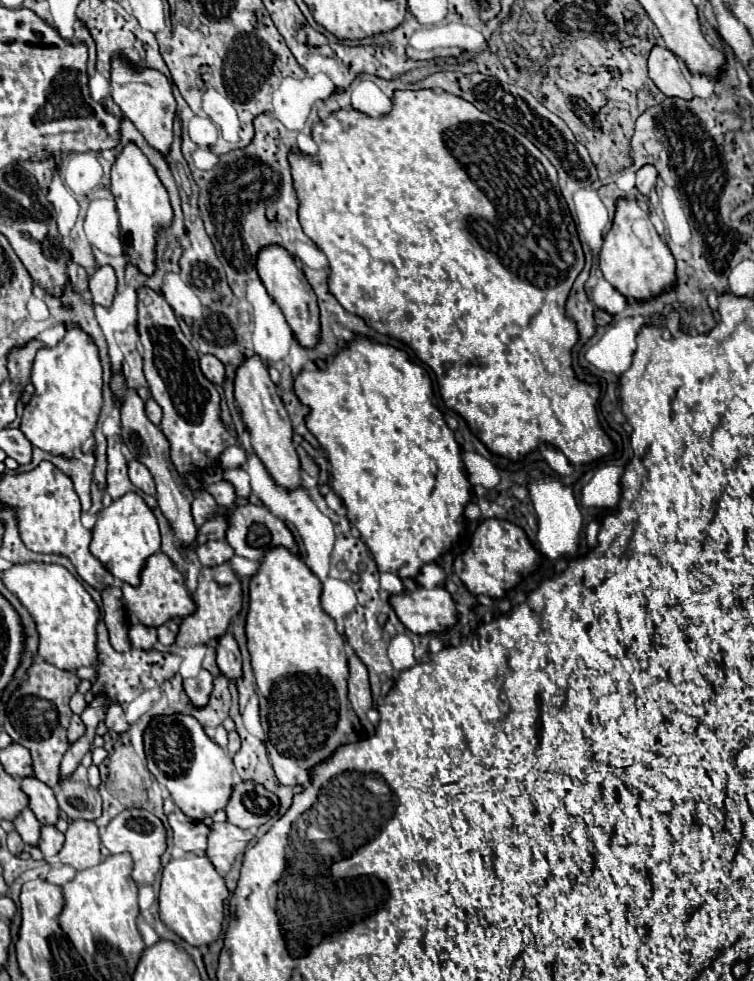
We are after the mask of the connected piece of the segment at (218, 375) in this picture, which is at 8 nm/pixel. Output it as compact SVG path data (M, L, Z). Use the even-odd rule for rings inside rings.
M202 355L200 359L200 369L202 373L216 385L220 385L224 381L224 365L220 363L220 359L216 359L214 355Z

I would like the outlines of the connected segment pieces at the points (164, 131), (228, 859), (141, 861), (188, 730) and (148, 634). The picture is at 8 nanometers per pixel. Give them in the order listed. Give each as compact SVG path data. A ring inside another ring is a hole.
M114 55L110 63L110 83L114 89L112 97L124 117L132 119L132 123L146 137L146 141L162 155L166 155L168 147L172 145L172 119L176 113L176 101L172 97L170 81L156 69L138 67L122 55Z
M228 821L210 825L206 855L220 875L226 875L230 871L236 855L246 851L250 839L252 833L248 829L240 829Z
M126 809L108 823L108 827L100 835L100 839L102 839L102 845L110 853L128 851L132 855L132 859L134 859L132 877L136 883L152 883L154 881L154 875L160 869L160 857L166 851L166 829L154 813L144 811L144 809Z
M174 713L174 715L158 715L152 717L148 727L144 729L144 749L146 749L146 759L148 759L148 769L156 777L160 785L164 785L174 803L190 817L190 819L204 819L212 817L218 809L224 809L230 793L232 793L232 771L234 763L228 755L226 749L222 749L214 739L210 739L202 725L198 723L196 717L184 715L184 713Z
M138 621L130 623L128 637L130 637L132 647L138 647L138 649L144 649L144 651L152 649L154 643L158 641L158 637L156 637L156 629L154 629L154 627L146 627L146 625L138 623Z

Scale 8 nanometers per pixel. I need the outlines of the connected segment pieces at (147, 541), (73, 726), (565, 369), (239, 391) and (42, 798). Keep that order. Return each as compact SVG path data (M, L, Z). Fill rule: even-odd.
M138 493L122 495L120 499L114 499L108 507L104 507L98 517L96 525L92 529L92 543L90 553L122 583L136 585L140 577L140 569L144 567L144 561L160 551L160 533L158 523L152 513L152 509L144 503L144 499Z
M72 715L72 719L70 719L70 727L68 727L68 741L74 743L82 733L84 733L84 723L82 723L80 715Z
M396 89L392 97L392 111L378 119L368 117L356 109L338 109L330 113L324 121L316 123L312 139L318 143L316 155L292 151L288 155L288 161L292 167L294 189L300 201L298 209L300 225L304 233L320 247L320 251L328 259L328 287L332 295L338 299L338 303L346 311L364 317L366 323L374 327L378 333L408 343L414 349L416 357L434 369L446 405L466 419L470 431L492 453L518 461L526 453L534 451L540 443L550 443L556 449L560 449L572 465L590 463L612 453L614 443L602 431L596 417L596 403L600 391L598 387L576 381L572 371L570 351L578 341L578 331L576 323L564 315L564 303L566 303L564 299L568 297L574 279L584 267L584 253L576 235L574 221L558 187L556 169L546 159L546 155L516 129L490 117L484 111L478 111L466 99L434 89L418 89L418 91Z
M254 353L250 357L244 357L240 367L236 369L234 379L234 397L242 413L242 421L248 427L252 449L260 457L260 461L266 465L270 475L286 489L300 487L300 461L296 455L296 449L292 445L292 421L282 405L282 399L278 397L276 385L270 379L268 365Z
M22 777L20 779L22 791L28 795L30 809L38 817L42 825L54 825L58 821L58 803L54 797L54 791L40 783L36 777Z

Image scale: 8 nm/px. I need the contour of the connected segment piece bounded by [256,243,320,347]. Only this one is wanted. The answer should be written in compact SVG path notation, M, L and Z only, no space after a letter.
M266 245L260 249L258 259L256 259L256 271L266 287L266 291L270 293L270 297L280 305L282 313L286 315L286 321L290 325L290 329L294 331L296 339L304 345L304 347L314 347L318 341L318 331L320 331L320 313L316 307L316 295L308 283L308 279L304 277L302 269L296 267L294 257L282 247L282 245Z

